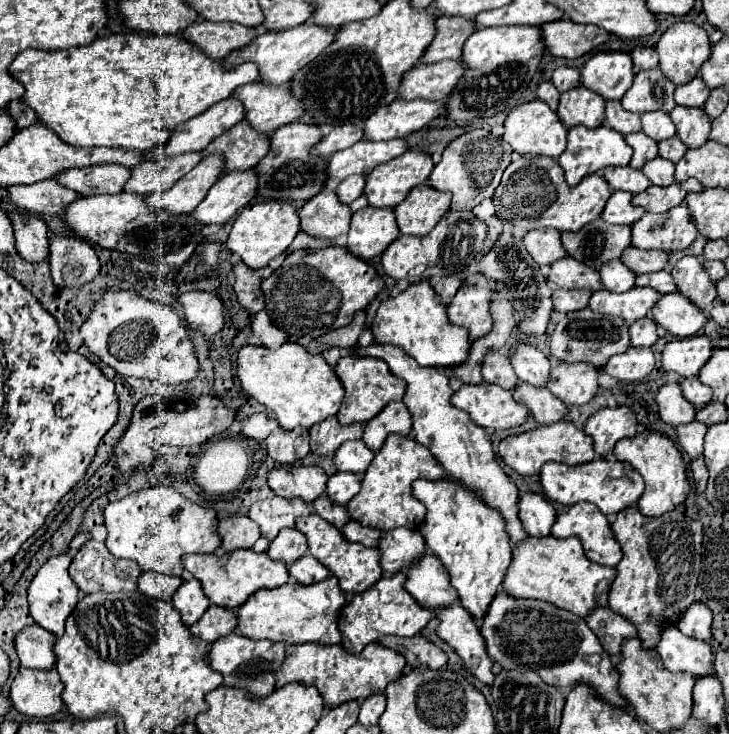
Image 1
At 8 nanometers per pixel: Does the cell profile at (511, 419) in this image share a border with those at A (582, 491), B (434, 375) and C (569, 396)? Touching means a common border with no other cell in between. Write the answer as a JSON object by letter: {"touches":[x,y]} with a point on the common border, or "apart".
{"A":"apart","B":{"touches":[465,411]},"C":"apart"}

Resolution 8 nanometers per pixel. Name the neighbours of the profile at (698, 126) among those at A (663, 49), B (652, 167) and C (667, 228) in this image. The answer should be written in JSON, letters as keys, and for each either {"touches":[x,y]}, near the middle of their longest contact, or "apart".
{"A":"apart","B":"apart","C":"apart"}

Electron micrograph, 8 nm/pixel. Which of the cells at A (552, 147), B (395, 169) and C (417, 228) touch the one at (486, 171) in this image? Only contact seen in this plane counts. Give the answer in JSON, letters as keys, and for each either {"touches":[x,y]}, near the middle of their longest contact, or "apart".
{"A":{"touches":[507,143]},"B":{"touches":[431,172]},"C":{"touches":[442,190]}}

